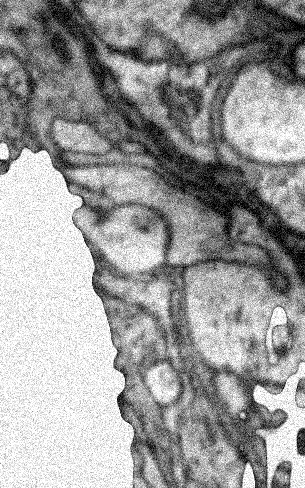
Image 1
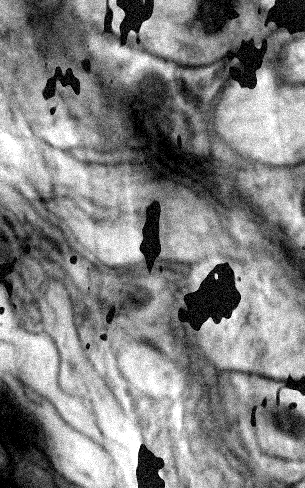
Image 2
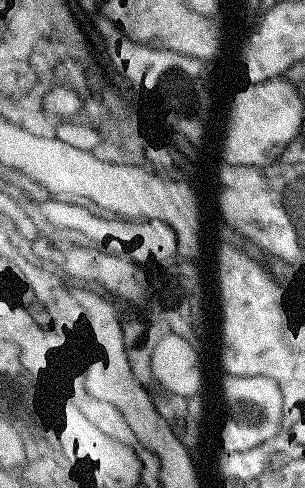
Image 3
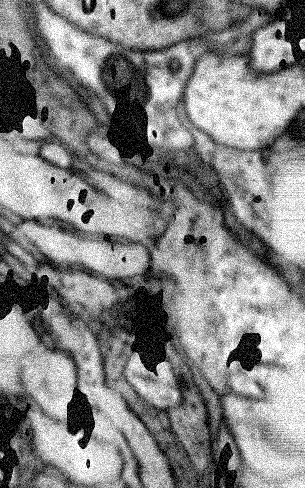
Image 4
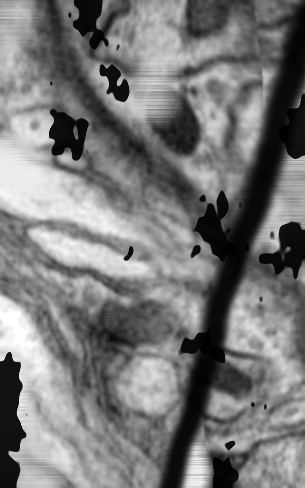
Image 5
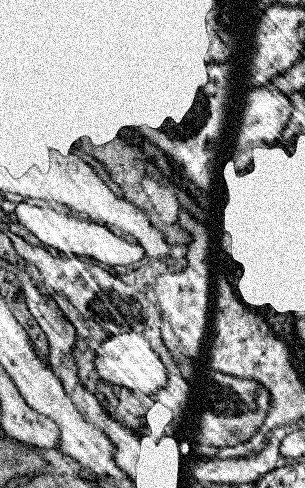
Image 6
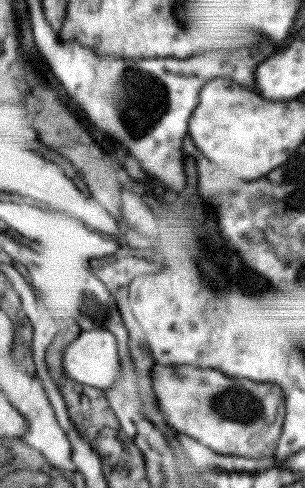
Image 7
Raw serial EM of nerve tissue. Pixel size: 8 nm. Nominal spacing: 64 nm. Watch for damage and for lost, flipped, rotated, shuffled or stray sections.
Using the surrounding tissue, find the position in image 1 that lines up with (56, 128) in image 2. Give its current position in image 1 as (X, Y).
(53, 132)

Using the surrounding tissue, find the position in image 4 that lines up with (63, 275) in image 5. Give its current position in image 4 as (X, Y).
(53, 275)

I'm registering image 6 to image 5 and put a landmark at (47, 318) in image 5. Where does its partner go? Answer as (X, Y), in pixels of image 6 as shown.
(24, 297)

